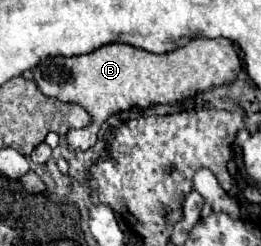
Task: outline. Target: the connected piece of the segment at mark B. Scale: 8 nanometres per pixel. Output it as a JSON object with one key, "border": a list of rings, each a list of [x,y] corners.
{"border":[[[195,38],[187,46],[169,54],[151,54],[129,44],[107,44],[81,56],[47,58],[33,70],[33,74],[39,90],[45,96],[61,102],[75,102],[91,114],[93,124],[89,128],[70,129],[67,132],[69,148],[77,152],[89,150],[95,144],[99,126],[113,114],[125,112],[131,106],[149,108],[153,104],[173,104],[191,98],[197,92],[213,86],[231,84],[239,70],[241,60],[227,38]]]}

